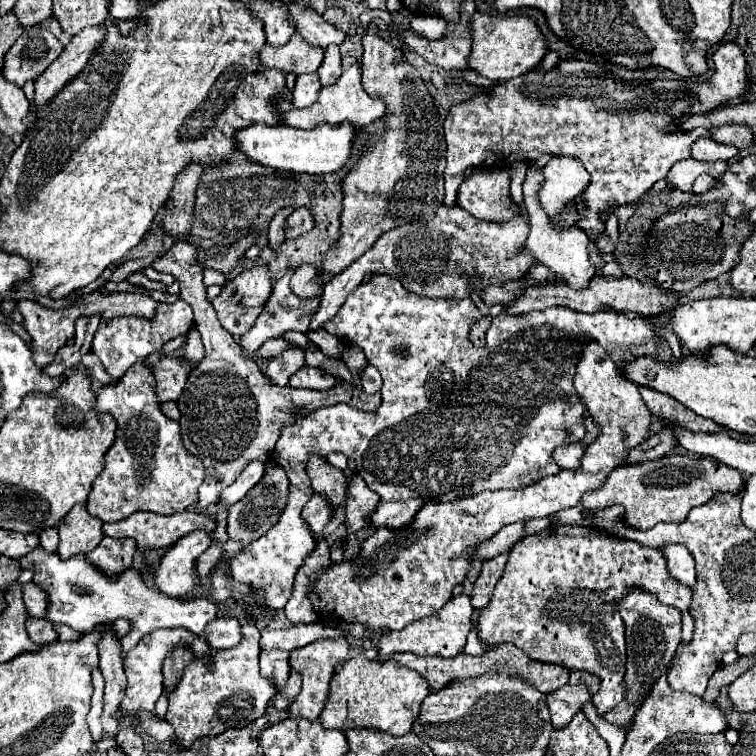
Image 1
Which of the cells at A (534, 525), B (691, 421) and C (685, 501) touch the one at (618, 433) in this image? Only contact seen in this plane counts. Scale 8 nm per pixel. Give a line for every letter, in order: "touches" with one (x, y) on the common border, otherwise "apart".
A: touches (539, 517)
B: touches (644, 403)
C: touches (599, 485)

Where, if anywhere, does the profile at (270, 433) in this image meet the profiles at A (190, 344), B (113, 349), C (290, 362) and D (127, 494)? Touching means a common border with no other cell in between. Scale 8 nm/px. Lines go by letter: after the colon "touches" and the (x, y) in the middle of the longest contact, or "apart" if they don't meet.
A: touches (203, 347)
B: touches (191, 308)
C: touches (273, 381)
D: touches (195, 456)

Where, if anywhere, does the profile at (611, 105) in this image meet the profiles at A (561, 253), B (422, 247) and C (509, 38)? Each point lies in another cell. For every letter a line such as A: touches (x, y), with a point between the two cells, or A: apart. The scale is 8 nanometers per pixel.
A: touches (585, 233)
B: touches (449, 207)
C: touches (518, 76)

